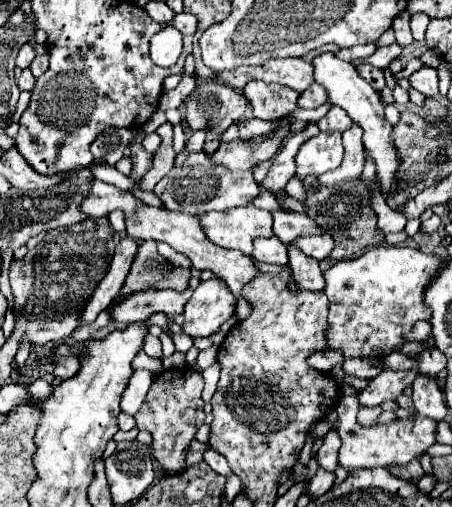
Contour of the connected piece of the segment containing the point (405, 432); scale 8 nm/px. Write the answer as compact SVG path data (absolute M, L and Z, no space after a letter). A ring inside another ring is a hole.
M342 397L338 407L338 435L342 439L338 461L348 471L354 473L356 469L374 469L374 467L394 467L394 465L406 465L418 455L422 455L430 445L434 445L434 431L436 421L424 419L422 415L410 415L406 419L396 419L388 425L374 425L374 427L360 427L356 423L356 411L358 411L358 399L356 397Z

